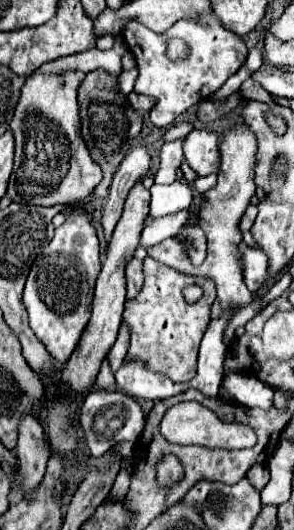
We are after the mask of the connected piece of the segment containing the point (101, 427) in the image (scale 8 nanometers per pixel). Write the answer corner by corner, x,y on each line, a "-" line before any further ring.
95,390
85,398
85,402
81,406
79,426
83,430
83,438
85,438
85,444
89,446
91,454
99,456
99,454
105,454
117,442
123,442
123,440
137,442
137,438
141,436
141,430
143,430
143,416
145,414
133,396
127,396
123,392

